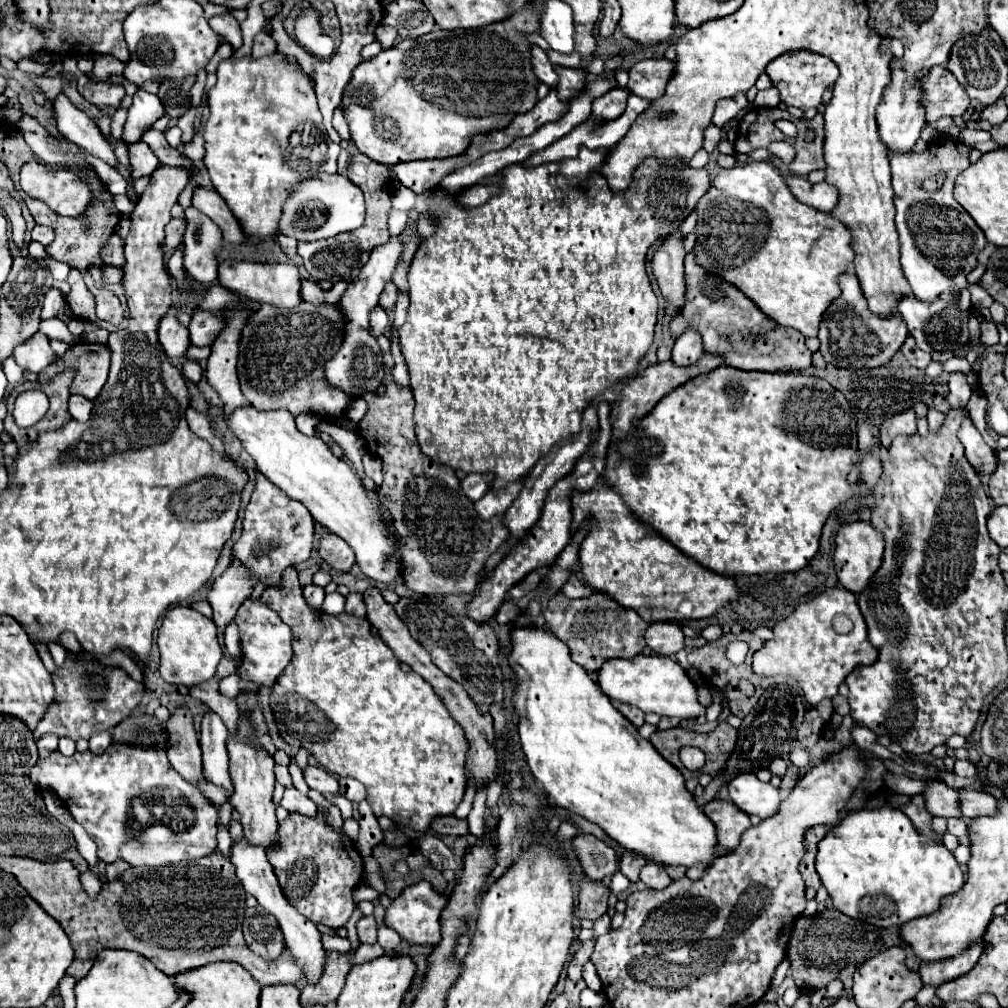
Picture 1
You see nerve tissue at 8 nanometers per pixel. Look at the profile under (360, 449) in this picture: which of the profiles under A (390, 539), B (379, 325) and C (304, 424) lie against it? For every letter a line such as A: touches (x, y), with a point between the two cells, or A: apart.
A: touches (357, 474)
B: apart
C: touches (314, 427)

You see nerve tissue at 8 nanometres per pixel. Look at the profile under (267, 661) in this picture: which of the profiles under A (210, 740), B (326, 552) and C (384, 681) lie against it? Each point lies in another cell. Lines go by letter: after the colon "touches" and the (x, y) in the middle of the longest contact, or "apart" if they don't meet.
A: apart
B: apart
C: touches (290, 630)

